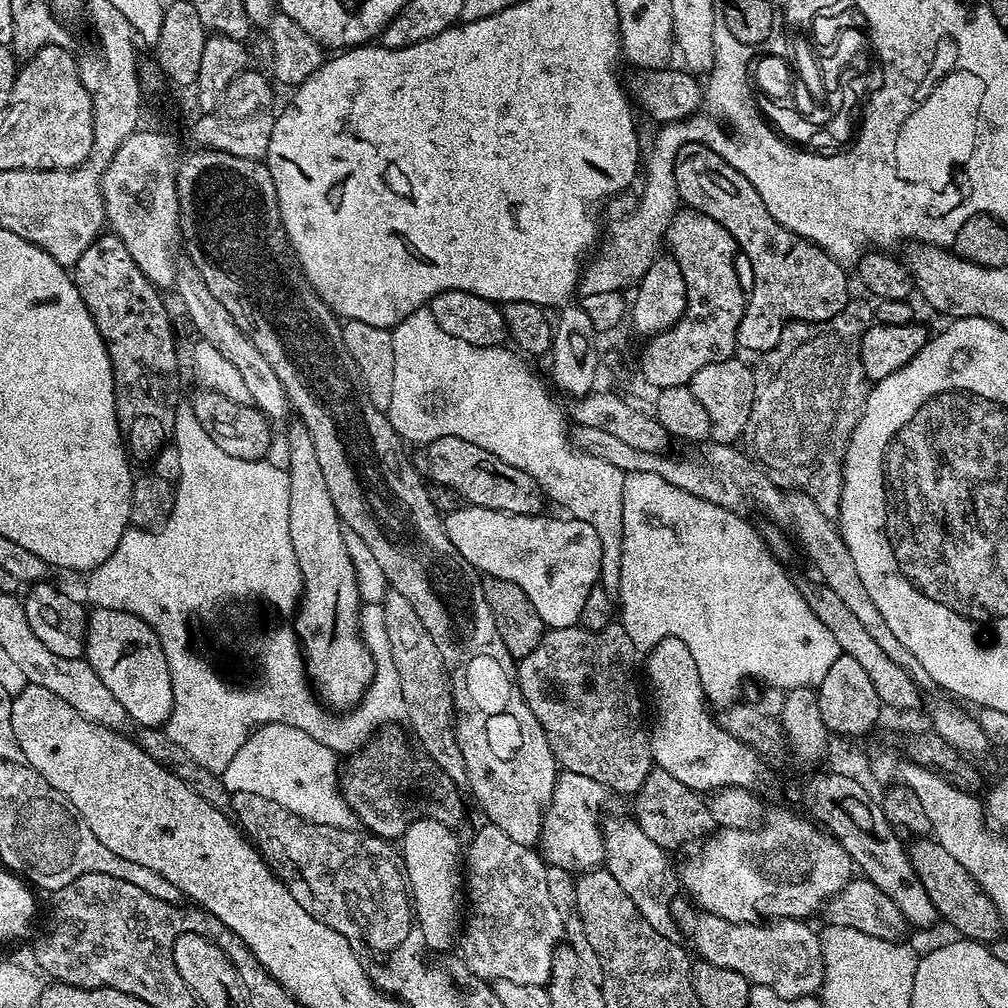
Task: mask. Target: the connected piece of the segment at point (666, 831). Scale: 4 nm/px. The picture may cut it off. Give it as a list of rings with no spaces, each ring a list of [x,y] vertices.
[[[653,767],[652,773],[642,782],[642,786],[634,794],[636,800],[636,825],[646,834],[646,838],[654,838],[658,846],[665,850],[680,848],[691,840],[700,842],[717,827],[717,822],[708,808],[707,799],[701,793],[692,792],[690,786],[682,786],[678,778],[666,774],[666,770]]]

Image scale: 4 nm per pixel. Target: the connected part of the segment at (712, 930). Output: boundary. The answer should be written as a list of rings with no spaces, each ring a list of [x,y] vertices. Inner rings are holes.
[[[677,903],[674,908],[676,927],[692,939],[691,947],[694,952],[696,947],[695,955],[700,960],[738,970],[749,984],[766,986],[774,990],[778,998],[796,1000],[800,996],[816,996],[824,985],[822,946],[817,929],[812,929],[811,923],[785,918],[758,924],[735,924],[703,910],[696,913],[682,904]]]

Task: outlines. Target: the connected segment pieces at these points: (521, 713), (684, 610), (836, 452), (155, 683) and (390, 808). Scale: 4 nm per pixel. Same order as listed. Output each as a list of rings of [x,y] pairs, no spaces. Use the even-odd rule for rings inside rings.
[[[200,148],[195,151],[190,153],[184,161],[179,161],[176,169],[176,193],[180,203],[180,235],[186,245],[187,259],[191,260],[194,267],[200,271],[202,280],[206,282],[206,286],[210,286],[214,298],[218,298],[218,302],[222,302],[222,306],[226,306],[230,318],[234,318],[234,322],[238,322],[238,330],[242,330],[242,334],[246,334],[246,338],[250,338],[250,342],[254,342],[254,346],[258,346],[262,358],[266,358],[266,362],[270,362],[270,366],[274,366],[274,374],[278,374],[278,382],[282,382],[282,386],[286,390],[289,405],[294,409],[294,412],[300,415],[298,417],[299,423],[304,424],[306,430],[310,430],[310,438],[314,438],[314,450],[318,453],[322,475],[326,477],[326,487],[330,489],[330,498],[334,498],[334,510],[338,510],[345,529],[358,534],[358,538],[362,538],[362,542],[366,542],[366,546],[370,546],[374,558],[378,558],[378,566],[382,566],[382,574],[386,574],[391,591],[402,594],[402,598],[409,600],[410,606],[414,606],[415,612],[418,613],[418,618],[422,618],[422,626],[426,626],[426,630],[430,630],[430,638],[434,638],[444,659],[444,667],[447,668],[452,681],[452,698],[456,702],[456,737],[458,738],[458,750],[462,750],[462,762],[466,762],[466,776],[468,778],[466,786],[468,790],[472,790],[473,796],[480,803],[480,808],[484,811],[485,816],[483,819],[514,838],[516,842],[520,842],[522,846],[531,848],[539,841],[540,832],[544,829],[544,814],[547,812],[548,803],[551,802],[554,794],[558,765],[556,755],[552,753],[548,735],[542,730],[538,718],[534,718],[528,704],[517,702],[517,661],[508,653],[506,646],[502,646],[502,634],[498,634],[498,626],[494,626],[494,614],[490,610],[490,602],[486,602],[484,580],[481,573],[477,572],[474,566],[470,566],[470,562],[466,562],[466,558],[462,558],[462,554],[458,554],[454,542],[450,542],[444,529],[441,513],[431,504],[428,493],[429,485],[416,469],[410,452],[408,456],[407,450],[409,451],[409,449],[406,447],[405,441],[401,440],[399,434],[396,433],[394,426],[388,421],[387,415],[380,412],[378,406],[374,406],[374,402],[370,402],[368,391],[364,389],[364,379],[360,377],[360,371],[350,350],[346,350],[346,342],[342,338],[341,321],[336,313],[329,308],[328,303],[312,289],[310,282],[304,276],[303,267],[296,263],[295,251],[288,241],[288,235],[282,222],[282,214],[278,210],[278,194],[274,186],[274,178],[270,178],[267,163],[263,159],[238,158],[234,154],[219,152],[213,148]]]
[[[629,472],[624,477],[622,486],[622,562],[620,563],[622,574],[620,575],[618,597],[618,623],[625,628],[630,636],[630,641],[634,642],[634,646],[638,650],[650,650],[663,636],[682,638],[682,642],[686,642],[686,646],[690,646],[690,654],[694,654],[694,662],[698,666],[698,678],[701,679],[705,701],[712,706],[717,704],[717,709],[720,710],[728,706],[730,698],[732,698],[728,696],[734,695],[744,683],[753,679],[752,675],[748,673],[748,666],[754,666],[752,642],[748,644],[748,636],[770,636],[766,640],[768,642],[766,646],[784,646],[784,652],[780,650],[780,656],[788,654],[798,664],[798,674],[794,674],[794,678],[784,678],[784,680],[780,678],[780,682],[788,682],[788,690],[819,685],[826,670],[830,670],[830,665],[834,663],[834,658],[838,658],[842,654],[838,642],[834,642],[834,634],[830,634],[830,630],[826,630],[826,626],[822,626],[822,622],[818,622],[818,614],[814,614],[814,610],[810,610],[806,598],[802,598],[797,581],[792,581],[784,573],[782,566],[784,564],[773,556],[765,544],[763,535],[758,531],[758,528],[756,532],[755,526],[748,520],[750,519],[745,518],[741,513],[731,512],[714,502],[698,498],[678,486],[672,486],[670,482],[666,482],[666,478],[662,478],[658,474]]]
[[[849,299],[848,304],[842,306],[842,310],[838,310],[838,314],[834,314],[834,318],[829,320],[797,320],[795,323],[789,322],[785,324],[775,346],[768,352],[759,353],[757,360],[760,361],[754,364],[752,368],[752,373],[754,374],[754,406],[750,410],[750,418],[746,422],[746,430],[742,437],[743,443],[748,443],[749,449],[747,448],[747,451],[751,453],[755,463],[767,473],[769,479],[777,487],[781,490],[801,492],[810,498],[814,498],[814,506],[818,506],[818,510],[822,510],[822,514],[833,522],[839,521],[840,518],[840,495],[844,485],[844,455],[848,449],[852,431],[858,426],[858,422],[862,418],[862,410],[868,401],[870,381],[864,369],[864,364],[860,360],[860,347],[862,346],[862,338],[866,334],[866,330],[873,322],[874,308],[871,303],[868,305],[864,300]]]
[[[92,608],[88,612],[88,632],[84,636],[84,656],[88,665],[102,678],[110,694],[122,702],[129,721],[140,728],[167,725],[174,706],[170,666],[162,654],[158,634],[142,618],[121,608]]]
[[[388,726],[377,731],[360,751],[353,752],[347,757],[348,765],[346,763],[343,765],[342,791],[357,821],[371,835],[389,842],[402,837],[407,827],[419,819],[434,819],[435,822],[449,826],[462,823],[464,800],[460,797],[461,789],[452,781],[450,774],[442,771],[429,756],[424,755],[423,751],[417,750],[413,741],[407,735],[404,737],[398,729],[396,726]]]

